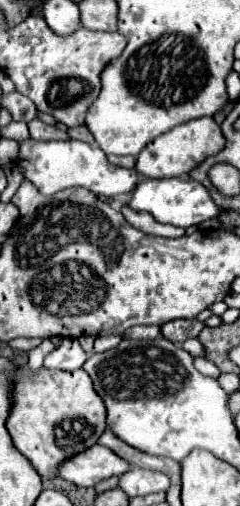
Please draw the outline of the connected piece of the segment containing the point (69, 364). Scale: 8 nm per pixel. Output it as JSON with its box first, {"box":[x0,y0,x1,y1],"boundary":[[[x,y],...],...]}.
{"box":[44,338,88,370],"boundary":[[[64,338],[62,344],[50,356],[46,356],[44,366],[56,370],[76,370],[82,368],[86,358],[88,354],[78,344],[78,338]]]}

